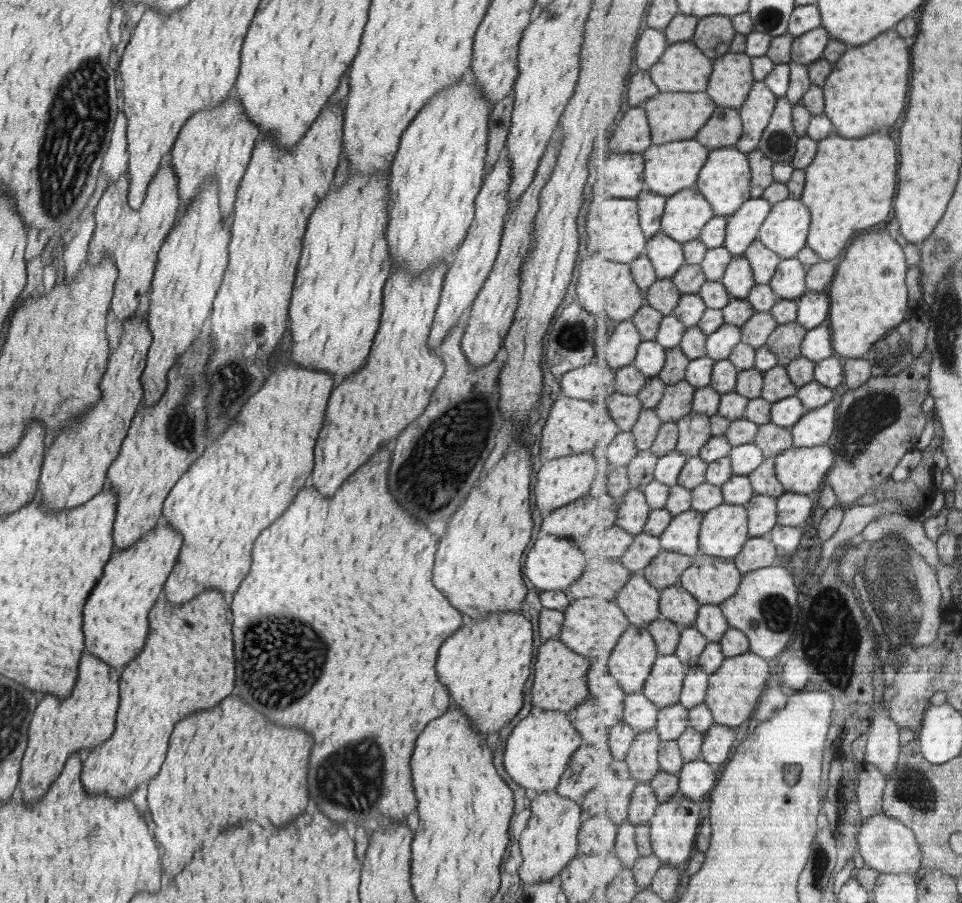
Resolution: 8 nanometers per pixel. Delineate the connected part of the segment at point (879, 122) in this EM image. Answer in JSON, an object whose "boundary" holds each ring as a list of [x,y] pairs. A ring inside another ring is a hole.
{"boundary":[[[890,30],[882,34],[882,38],[876,38],[868,44],[854,46],[840,62],[836,63],[835,71],[830,75],[825,86],[827,115],[836,123],[840,134],[848,138],[864,138],[882,130],[884,126],[894,126],[908,110],[912,72],[914,72],[914,64],[912,64],[910,46],[906,38],[896,30]]]}

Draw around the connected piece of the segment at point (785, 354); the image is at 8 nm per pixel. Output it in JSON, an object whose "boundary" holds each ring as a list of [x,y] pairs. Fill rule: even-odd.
{"boundary":[[[799,320],[790,324],[781,324],[771,336],[770,348],[778,354],[780,364],[789,364],[804,357],[803,344],[807,339],[809,328]]]}

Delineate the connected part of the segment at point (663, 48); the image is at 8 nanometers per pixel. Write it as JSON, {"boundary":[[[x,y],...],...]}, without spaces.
{"boundary":[[[650,27],[638,41],[637,68],[651,70],[662,60],[671,45],[672,43],[664,29]]]}

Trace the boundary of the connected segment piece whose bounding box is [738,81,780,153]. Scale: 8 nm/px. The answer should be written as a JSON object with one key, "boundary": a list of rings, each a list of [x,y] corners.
{"boundary":[[[758,81],[749,101],[741,108],[745,120],[745,136],[738,143],[740,150],[747,153],[760,149],[766,130],[769,129],[780,96],[766,81]]]}

